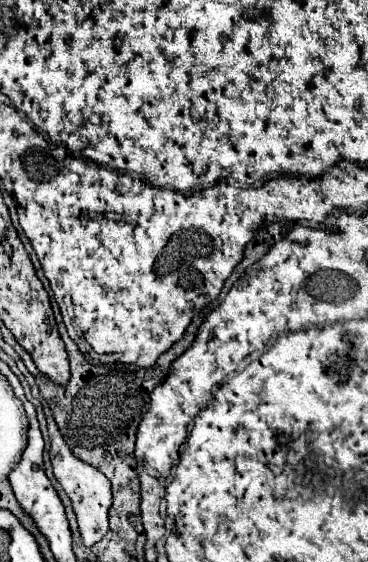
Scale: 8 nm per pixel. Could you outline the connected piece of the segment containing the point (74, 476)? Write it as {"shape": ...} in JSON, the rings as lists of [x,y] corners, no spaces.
{"shape":[[[42,398],[42,406],[44,406],[44,414],[48,418],[48,434],[50,434],[50,460],[54,466],[54,476],[56,480],[62,484],[64,492],[70,496],[72,504],[74,504],[74,512],[78,518],[78,526],[80,526],[80,534],[82,534],[82,542],[86,546],[94,546],[98,544],[108,532],[110,532],[110,508],[112,508],[112,484],[108,482],[108,478],[96,470],[92,464],[86,464],[84,460],[80,460],[78,456],[74,456],[74,452],[70,450],[70,446],[66,444],[66,440],[62,438],[60,428],[54,422],[52,410],[48,406],[48,402]]]}

